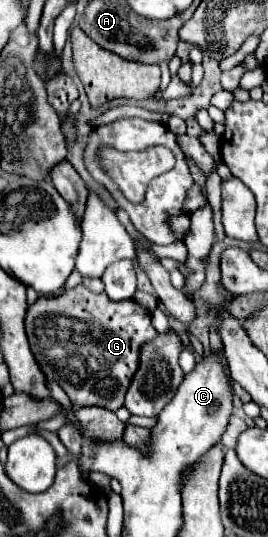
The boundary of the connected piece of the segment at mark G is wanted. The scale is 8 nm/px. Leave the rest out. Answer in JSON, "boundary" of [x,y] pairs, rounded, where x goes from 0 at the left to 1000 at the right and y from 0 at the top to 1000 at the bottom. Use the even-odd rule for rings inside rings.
{"boundary":[[[310,531],[250,538],[220,553],[146,553],[101,579],[93,613],[153,691],[235,721],[287,762],[369,754],[407,765],[459,754],[474,713],[519,676],[519,639],[586,624],[541,572],[496,557],[414,561],[392,546],[347,546]],[[220,587],[287,598],[220,598]]]}

